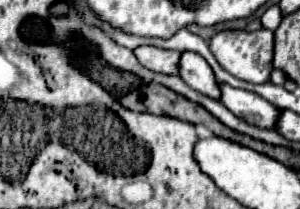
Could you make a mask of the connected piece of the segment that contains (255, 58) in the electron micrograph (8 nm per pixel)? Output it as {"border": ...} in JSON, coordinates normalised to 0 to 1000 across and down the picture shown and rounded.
{"border":[[[760,144],[727,153],[700,191],[700,239],[733,297],[747,335],[760,335],[773,364],[840,392],[840,402],[880,402],[900,392],[907,344],[907,268],[913,268],[913,153],[900,144],[860,144],[860,153],[820,153],[820,144]]]}

